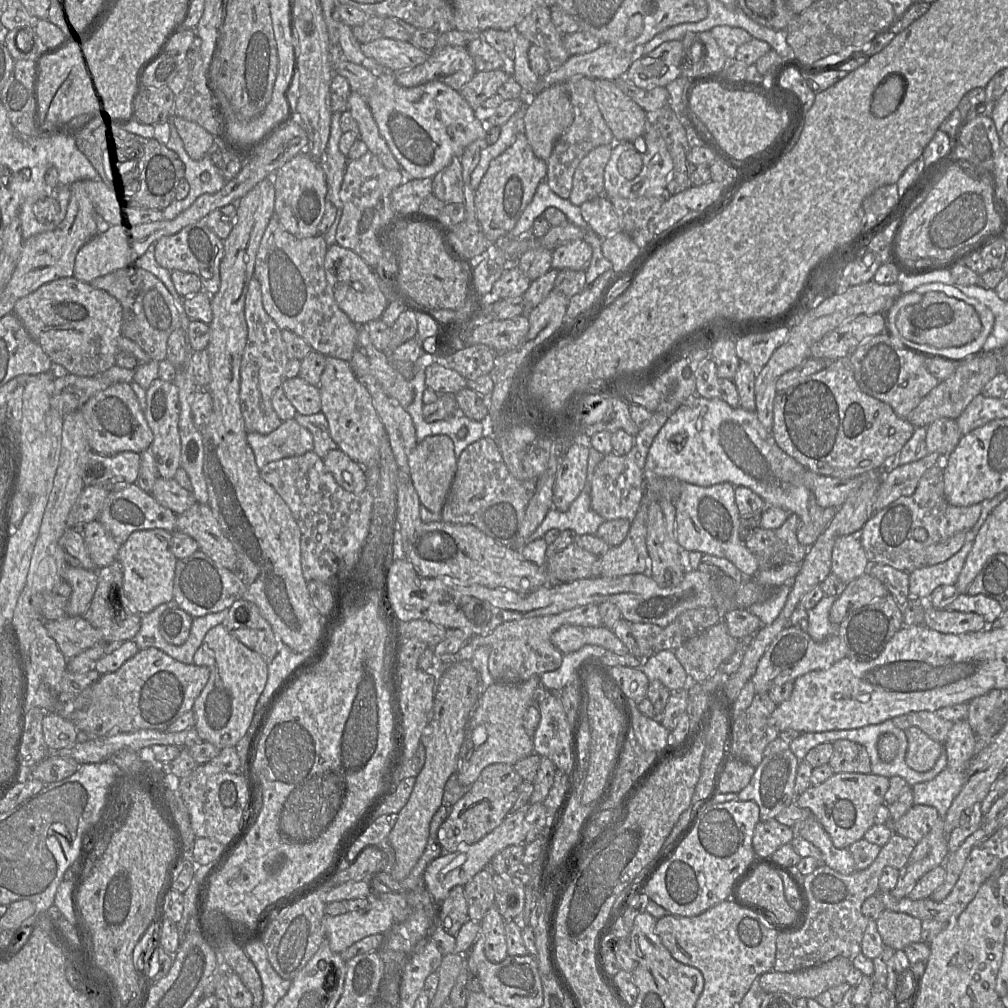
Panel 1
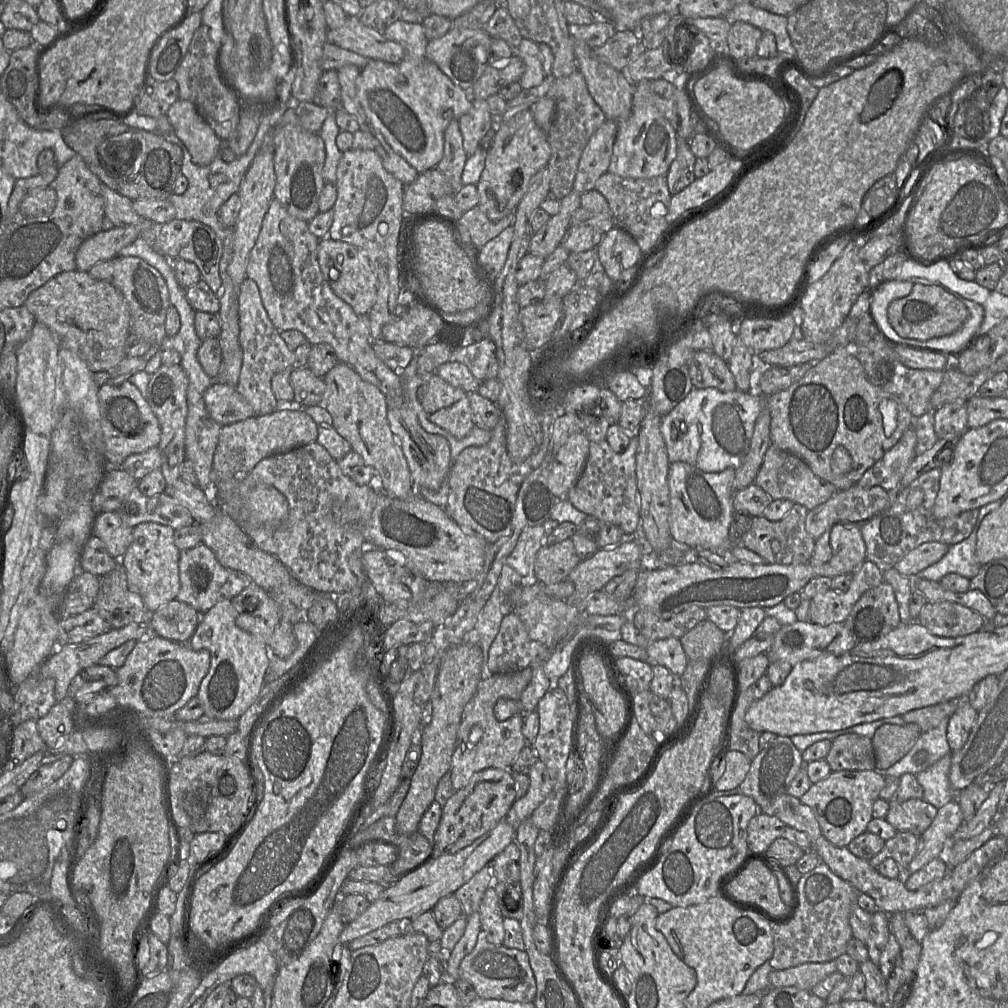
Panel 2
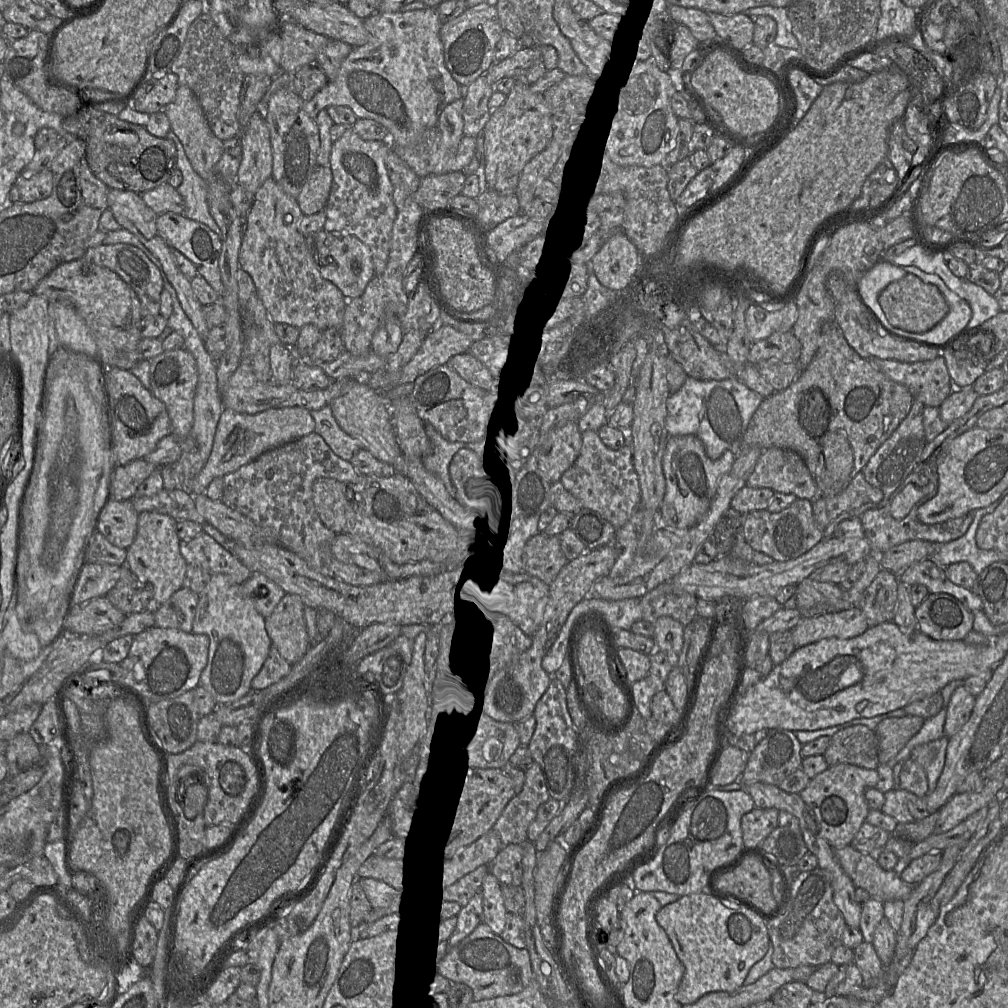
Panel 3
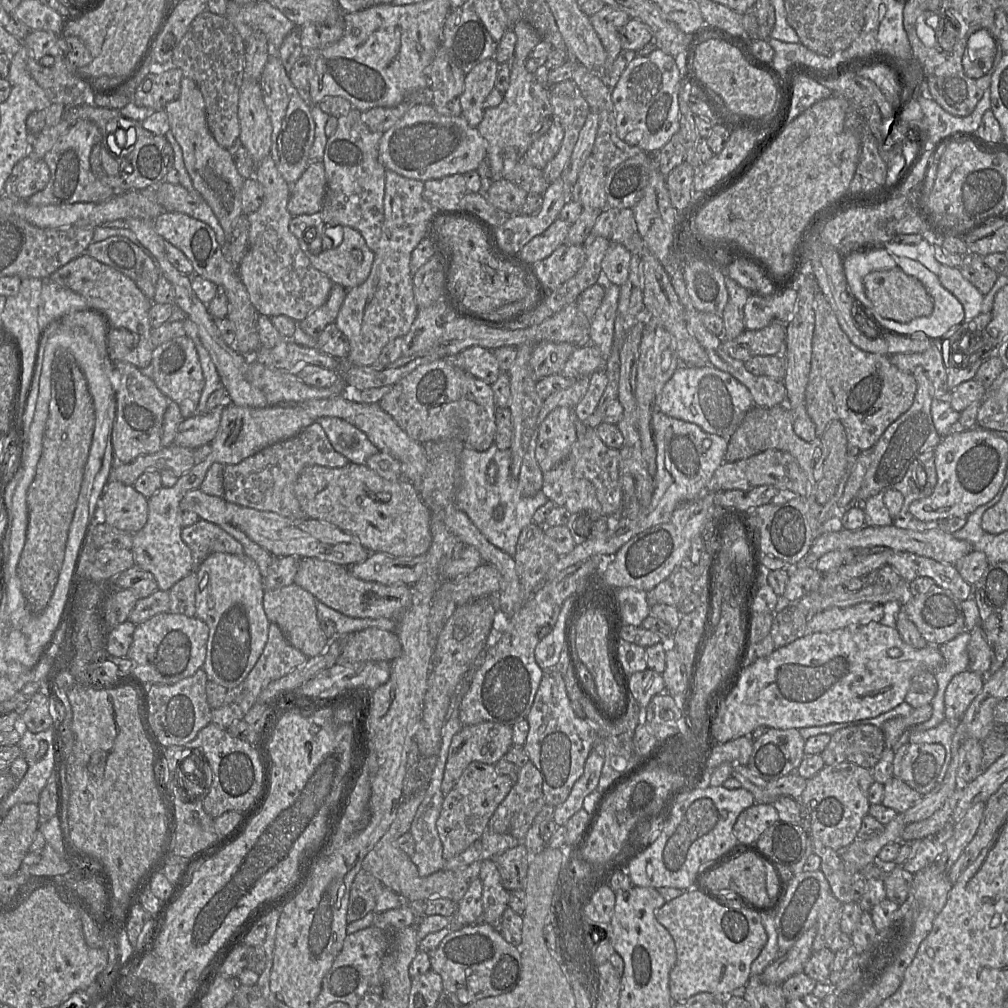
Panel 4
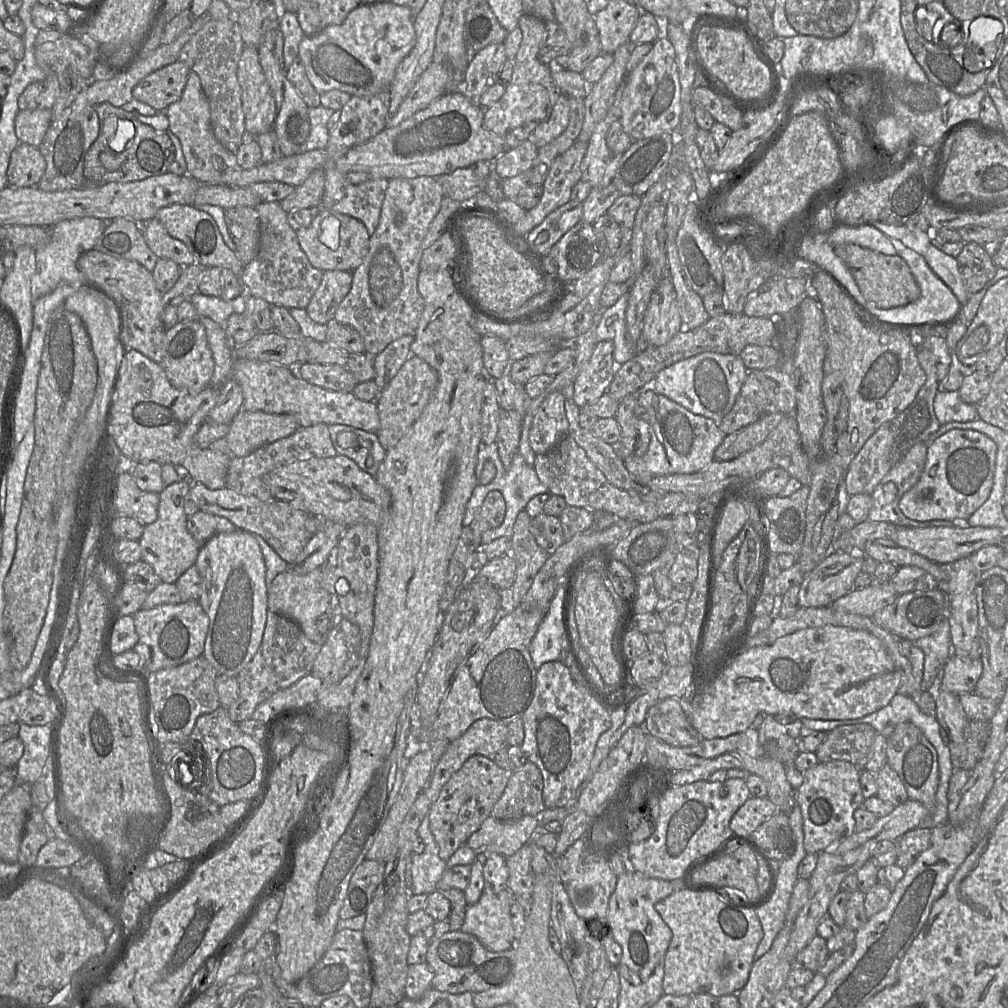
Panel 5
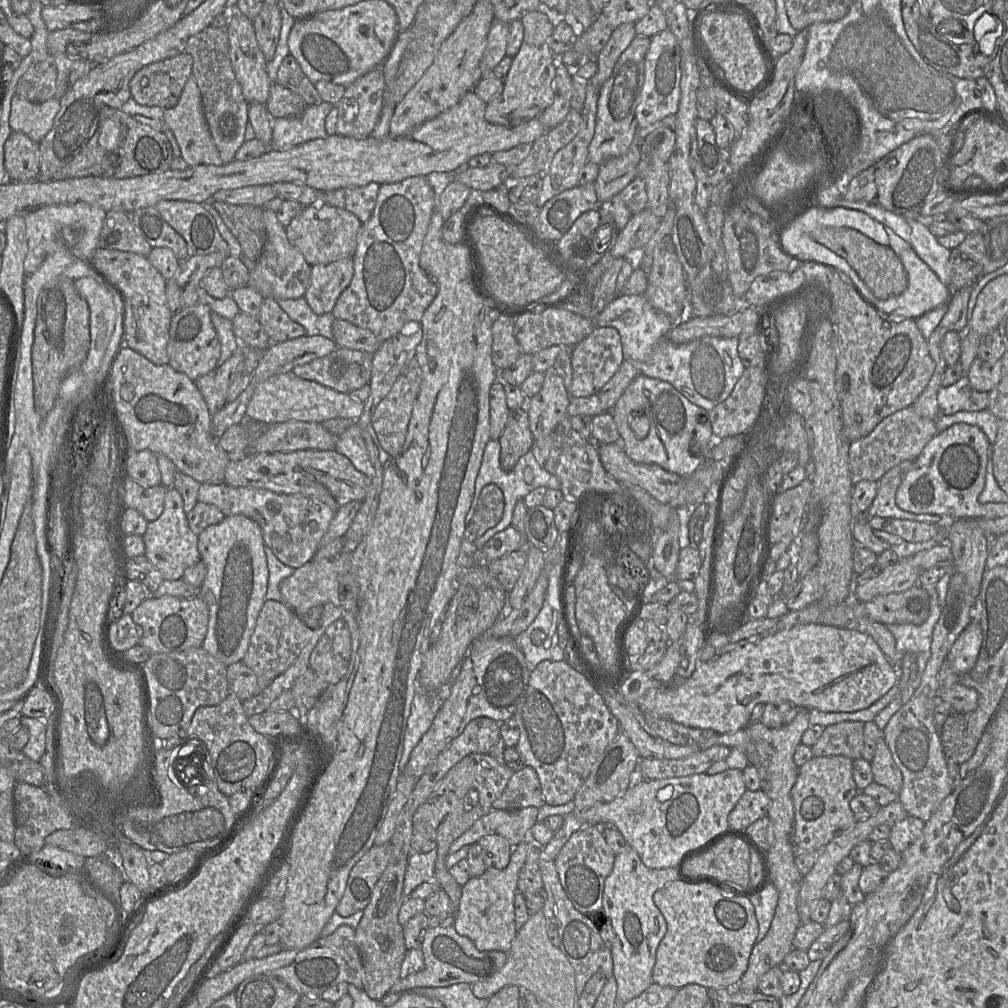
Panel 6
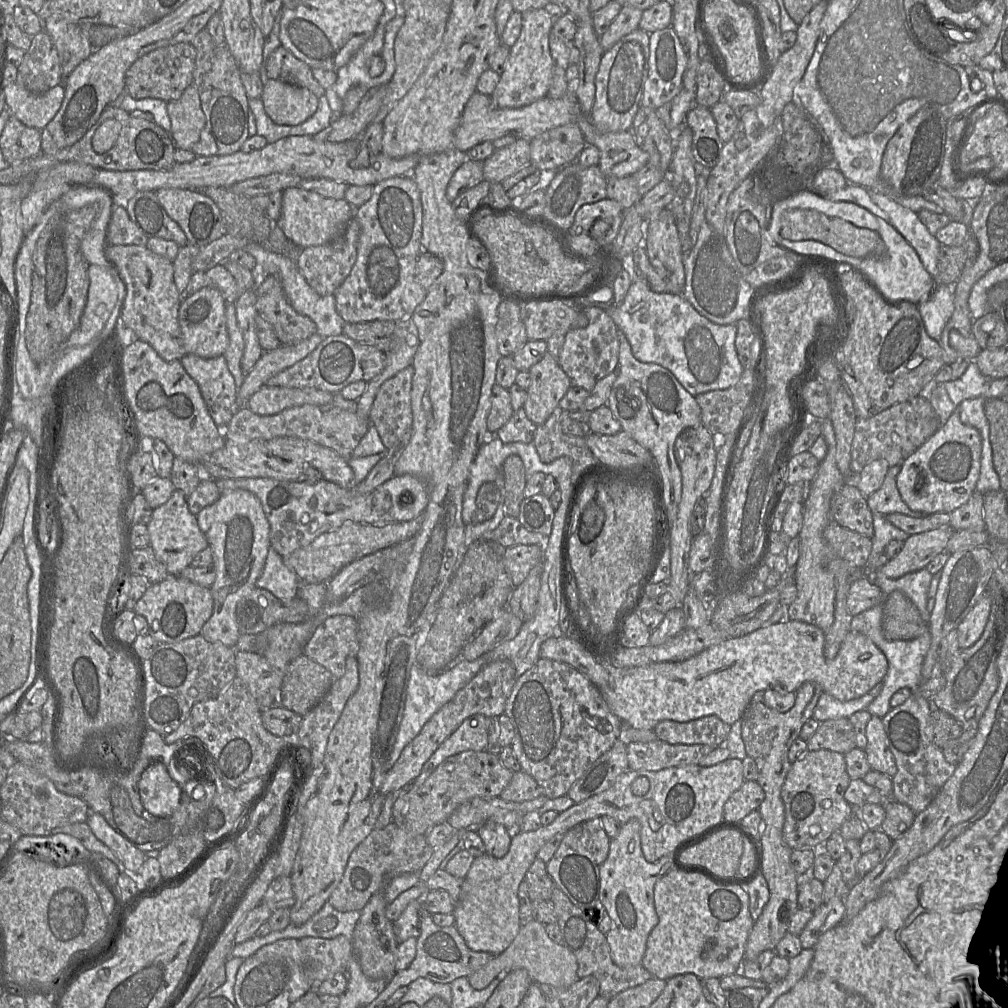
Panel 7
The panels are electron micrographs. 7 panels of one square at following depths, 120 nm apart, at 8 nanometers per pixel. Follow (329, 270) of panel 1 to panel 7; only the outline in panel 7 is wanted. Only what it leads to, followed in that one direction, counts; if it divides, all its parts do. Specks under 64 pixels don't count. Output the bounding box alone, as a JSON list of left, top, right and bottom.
[275,186,355,249]

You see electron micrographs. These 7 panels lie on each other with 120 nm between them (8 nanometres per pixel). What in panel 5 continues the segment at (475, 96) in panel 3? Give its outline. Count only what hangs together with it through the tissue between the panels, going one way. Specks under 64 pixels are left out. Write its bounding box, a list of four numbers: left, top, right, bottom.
[461,44,506,106]

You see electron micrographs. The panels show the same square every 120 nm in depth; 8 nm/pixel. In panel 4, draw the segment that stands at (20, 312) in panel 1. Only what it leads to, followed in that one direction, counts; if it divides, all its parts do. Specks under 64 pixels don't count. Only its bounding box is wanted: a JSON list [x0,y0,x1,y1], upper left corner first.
[50,253,154,369]

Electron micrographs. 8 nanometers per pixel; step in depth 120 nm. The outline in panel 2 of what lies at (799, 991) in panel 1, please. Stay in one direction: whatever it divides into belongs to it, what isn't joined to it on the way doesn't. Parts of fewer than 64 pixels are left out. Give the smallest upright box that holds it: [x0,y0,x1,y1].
[768,960,837,992]

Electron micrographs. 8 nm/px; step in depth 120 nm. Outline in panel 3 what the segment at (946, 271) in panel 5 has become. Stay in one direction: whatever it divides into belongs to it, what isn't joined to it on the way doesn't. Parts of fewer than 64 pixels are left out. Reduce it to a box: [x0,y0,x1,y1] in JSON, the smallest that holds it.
[961,278,1001,338]

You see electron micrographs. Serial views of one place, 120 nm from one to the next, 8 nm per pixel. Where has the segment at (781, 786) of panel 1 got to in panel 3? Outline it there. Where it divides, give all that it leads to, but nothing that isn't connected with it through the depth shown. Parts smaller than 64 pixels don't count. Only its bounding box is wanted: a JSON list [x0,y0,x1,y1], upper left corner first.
[739,729,802,786]

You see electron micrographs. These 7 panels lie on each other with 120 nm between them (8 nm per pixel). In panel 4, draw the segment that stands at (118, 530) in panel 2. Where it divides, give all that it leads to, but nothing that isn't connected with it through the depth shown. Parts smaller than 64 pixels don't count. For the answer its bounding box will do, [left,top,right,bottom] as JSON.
[96,480,148,535]

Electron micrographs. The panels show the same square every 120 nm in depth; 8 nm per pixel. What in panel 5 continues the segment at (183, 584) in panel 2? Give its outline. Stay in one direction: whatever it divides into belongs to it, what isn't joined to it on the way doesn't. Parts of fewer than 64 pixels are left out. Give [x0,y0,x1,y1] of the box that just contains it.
[187,510,237,545]

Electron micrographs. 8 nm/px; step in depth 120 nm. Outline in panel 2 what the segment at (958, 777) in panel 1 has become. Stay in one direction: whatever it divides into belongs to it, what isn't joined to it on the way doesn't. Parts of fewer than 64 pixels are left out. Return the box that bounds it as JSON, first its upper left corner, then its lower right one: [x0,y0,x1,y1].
[916,754,956,809]

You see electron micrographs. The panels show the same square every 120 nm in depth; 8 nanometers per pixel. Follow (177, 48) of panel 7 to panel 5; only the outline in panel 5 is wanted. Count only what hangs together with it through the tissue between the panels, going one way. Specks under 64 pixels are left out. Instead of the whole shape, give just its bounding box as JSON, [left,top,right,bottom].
[132,60,190,112]

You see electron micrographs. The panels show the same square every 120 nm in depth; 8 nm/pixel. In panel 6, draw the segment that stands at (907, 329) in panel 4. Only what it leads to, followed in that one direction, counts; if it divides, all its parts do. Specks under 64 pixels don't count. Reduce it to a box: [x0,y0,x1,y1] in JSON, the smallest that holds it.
[874,226,951,320]

